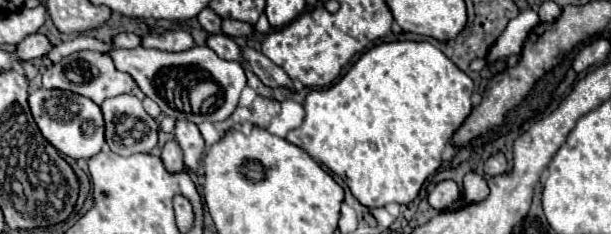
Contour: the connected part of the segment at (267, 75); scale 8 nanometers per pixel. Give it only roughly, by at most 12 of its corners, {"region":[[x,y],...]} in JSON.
{"region":[[243,46],[241,58],[273,88],[293,90],[291,78],[263,52]]}

